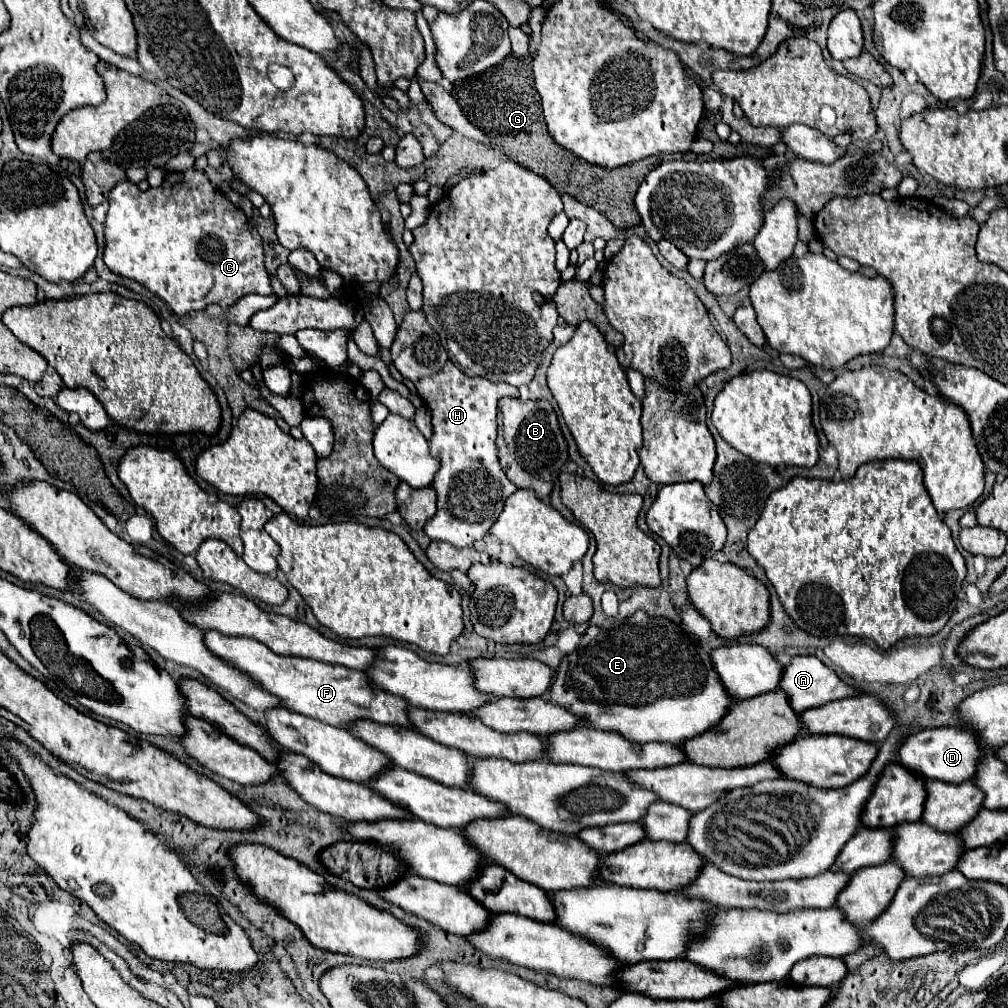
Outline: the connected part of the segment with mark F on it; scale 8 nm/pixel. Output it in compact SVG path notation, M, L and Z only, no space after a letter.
M205 631L203 639L205 647L229 663L231 667L243 671L249 675L261 689L275 695L281 703L281 707L301 713L305 717L345 727L347 723L355 719L373 719L379 723L395 723L409 727L407 721L407 703L401 697L389 695L389 693L377 693L367 685L367 675L363 671L355 671L341 665L329 665L315 659L303 659L303 657L279 657L263 643L249 639L249 637L227 637L217 631Z

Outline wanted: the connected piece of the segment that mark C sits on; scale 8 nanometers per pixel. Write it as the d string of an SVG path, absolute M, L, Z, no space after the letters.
M199 169L169 173L161 187L150 187L149 191L141 191L131 181L113 187L109 193L105 243L105 265L113 273L147 287L151 293L169 303L171 311L179 317L187 315L189 311L203 311L209 303L217 303L221 307L233 305L237 299L249 293L269 297L275 295L271 277L265 269L259 233L247 227L245 213L235 207L219 189L215 189L207 175Z

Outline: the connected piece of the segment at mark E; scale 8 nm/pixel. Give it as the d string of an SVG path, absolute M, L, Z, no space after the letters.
M637 611L613 629L589 627L581 637L579 647L565 655L555 669L547 695L553 705L565 707L573 715L581 715L581 721L593 729L619 733L627 741L639 745L655 741L681 745L685 739L701 735L707 727L717 725L731 705L729 695L713 671L709 659L711 649L711 643L695 639L669 619L649 617L647 613Z

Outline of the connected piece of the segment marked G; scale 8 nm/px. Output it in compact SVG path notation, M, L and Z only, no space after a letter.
M507 57L489 71L455 83L453 97L457 99L465 117L485 131L485 135L505 153L509 161L545 177L559 193L567 193L579 203L601 211L615 227L629 229L641 223L639 213L633 207L633 195L637 193L641 179L645 179L645 175L667 157L655 155L617 169L605 169L591 165L573 155L569 149L557 145L547 133L545 119L541 115L541 99L533 87L531 59Z

